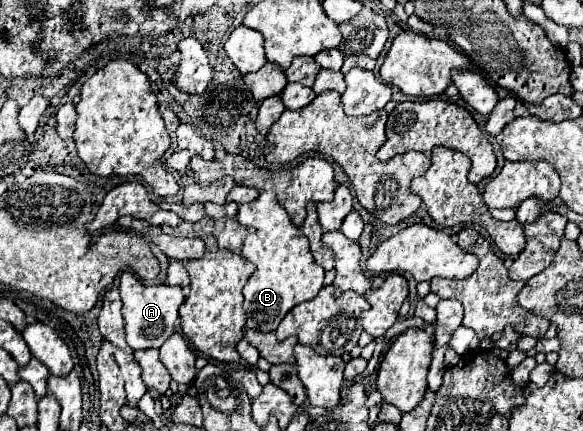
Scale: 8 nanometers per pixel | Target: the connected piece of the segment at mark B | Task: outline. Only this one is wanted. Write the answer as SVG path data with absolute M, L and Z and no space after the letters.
M264 191L256 201L240 205L238 221L256 229L254 235L246 237L242 247L242 257L256 265L254 275L244 285L244 309L248 315L246 327L262 333L274 331L292 307L318 295L324 281L324 269L312 259L308 239L292 225L274 191Z

